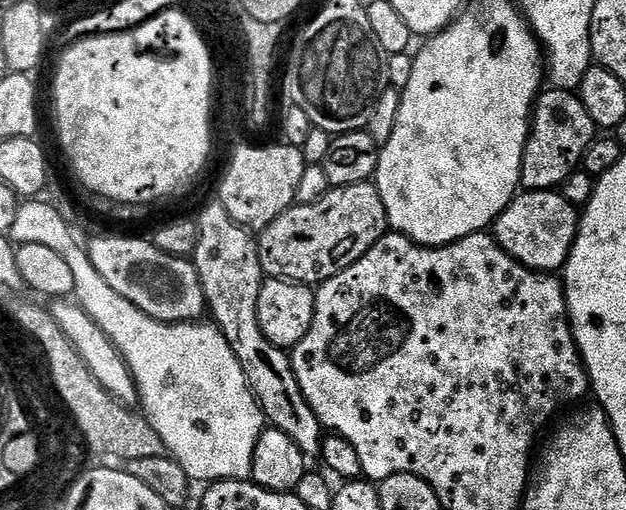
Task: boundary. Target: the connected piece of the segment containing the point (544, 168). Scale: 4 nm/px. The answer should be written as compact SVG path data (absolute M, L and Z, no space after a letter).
M545 90L532 108L530 130L520 170L521 188L524 191L550 191L559 188L583 164L586 149L597 135L598 128L586 113L579 94Z

